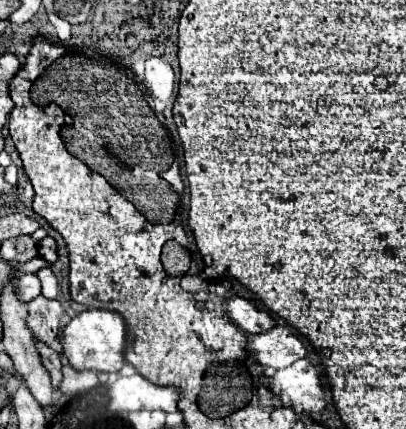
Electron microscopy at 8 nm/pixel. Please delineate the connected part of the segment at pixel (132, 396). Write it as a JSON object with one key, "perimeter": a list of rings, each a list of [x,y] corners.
{"perimeter":[[[142,375],[118,377],[114,383],[106,385],[108,405],[112,413],[128,413],[142,409],[160,409],[164,413],[176,411],[178,393],[174,387],[160,387],[146,381]]]}

